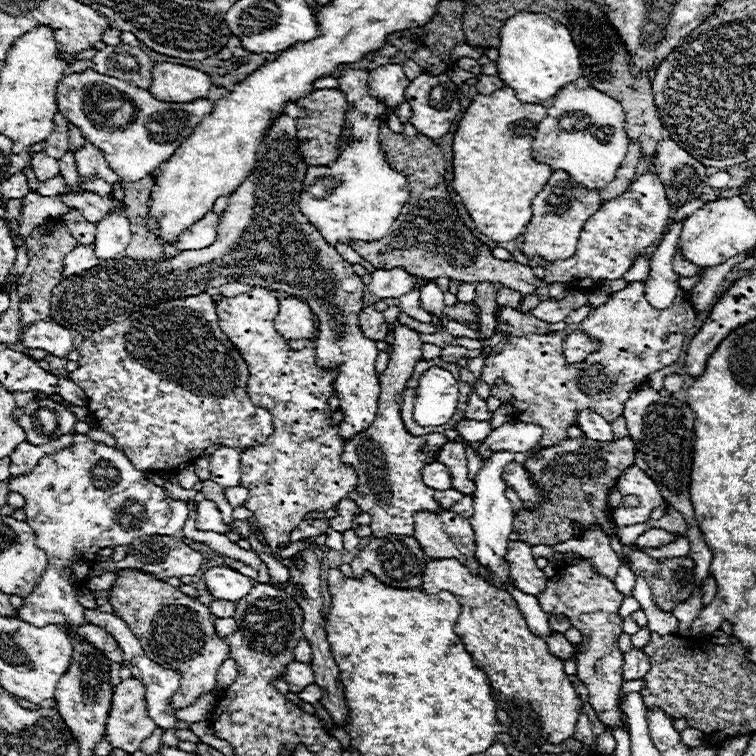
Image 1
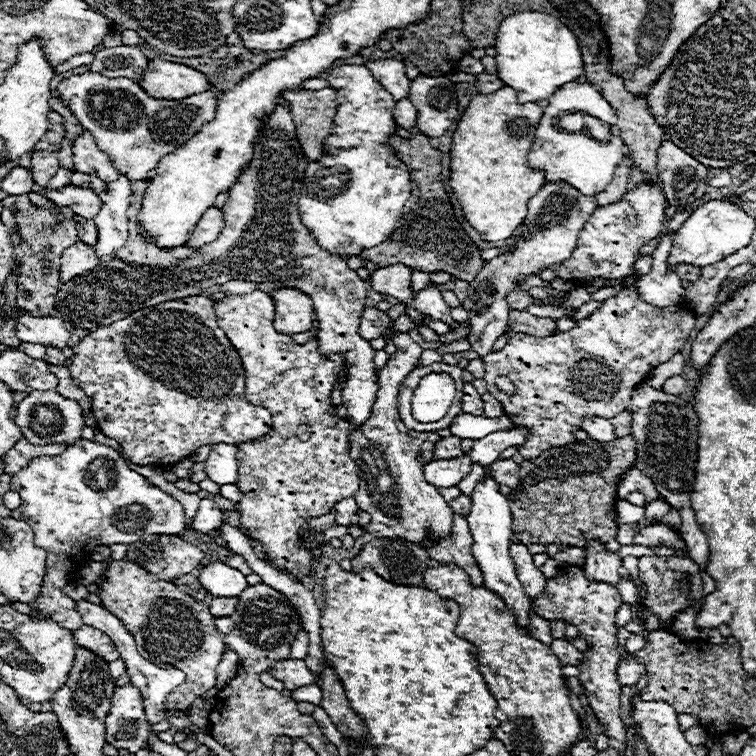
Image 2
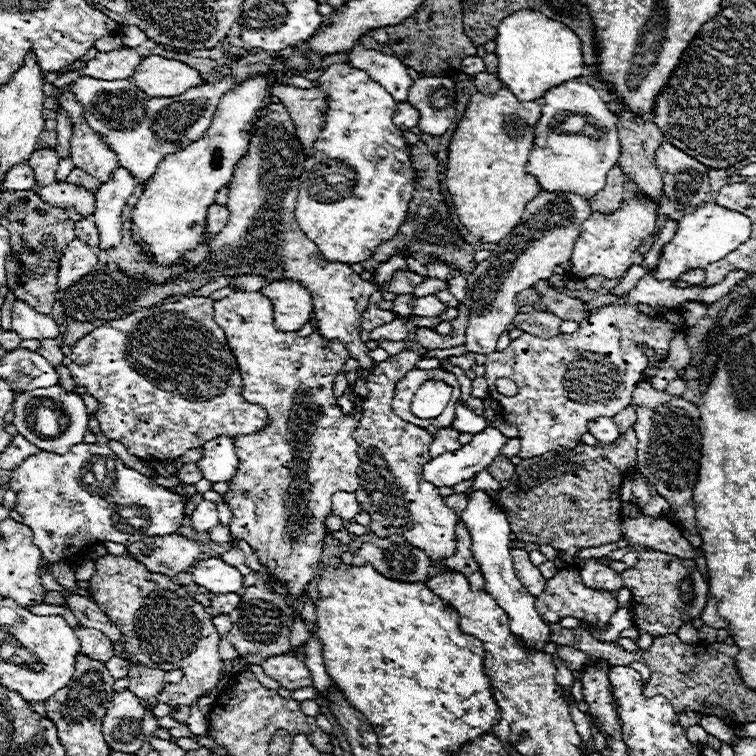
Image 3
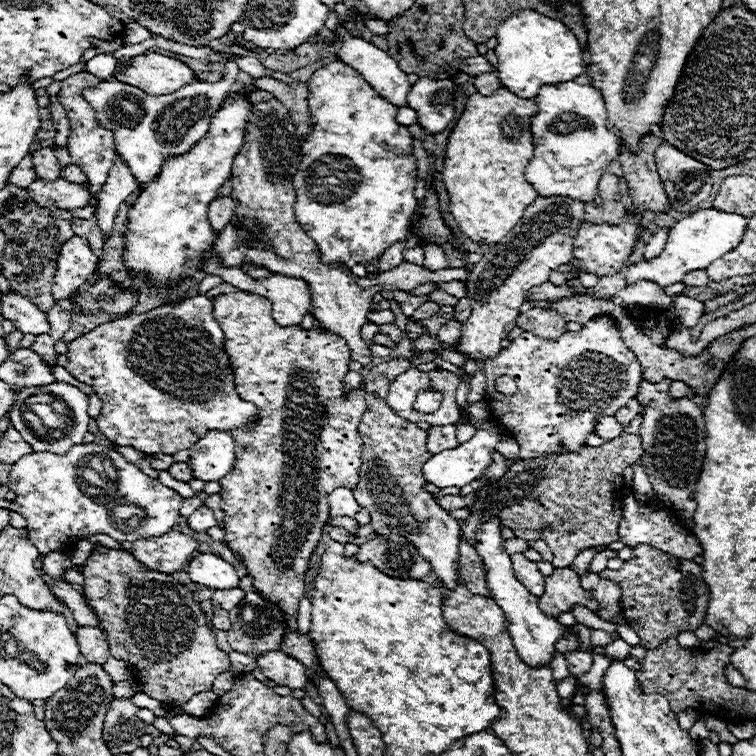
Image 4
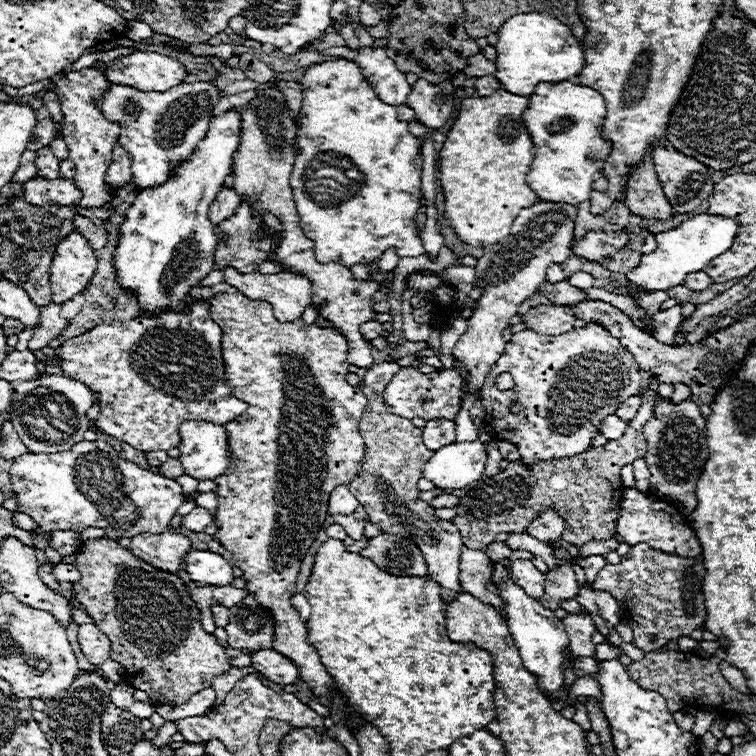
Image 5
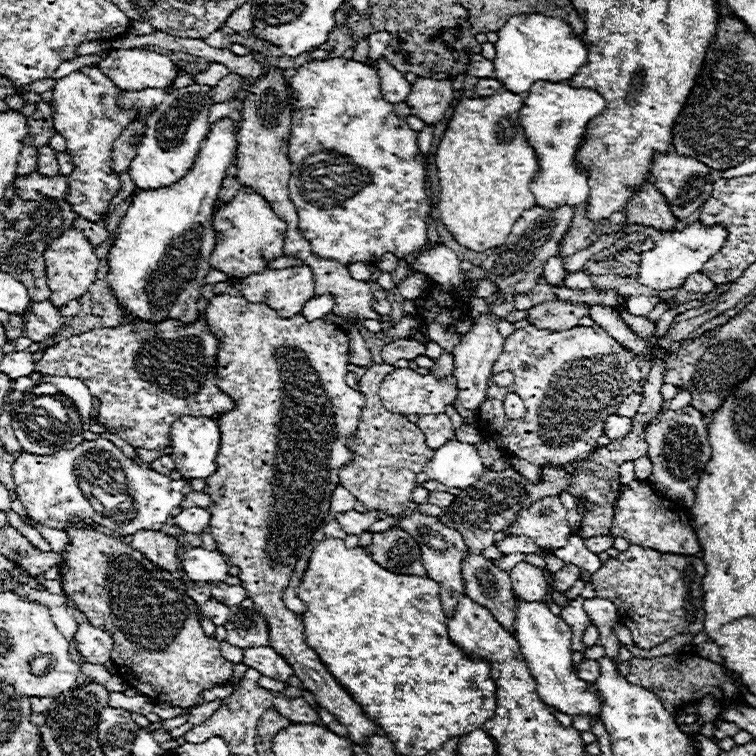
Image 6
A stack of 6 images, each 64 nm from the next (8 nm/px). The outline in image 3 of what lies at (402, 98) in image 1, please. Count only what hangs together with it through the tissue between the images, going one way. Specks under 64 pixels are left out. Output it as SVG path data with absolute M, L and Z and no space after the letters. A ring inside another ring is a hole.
M356 44L350 54L350 64L364 68L382 88L394 96L396 102L404 102L412 80L406 74L406 66L396 56L386 56L374 50L366 50L362 44Z

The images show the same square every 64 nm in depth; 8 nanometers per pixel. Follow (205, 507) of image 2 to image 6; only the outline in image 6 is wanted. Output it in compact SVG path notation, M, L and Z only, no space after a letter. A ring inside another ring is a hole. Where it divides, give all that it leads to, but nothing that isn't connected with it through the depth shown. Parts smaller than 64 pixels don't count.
M188 508L182 514L174 516L174 524L180 526L184 532L202 534L210 526L210 512L204 508Z

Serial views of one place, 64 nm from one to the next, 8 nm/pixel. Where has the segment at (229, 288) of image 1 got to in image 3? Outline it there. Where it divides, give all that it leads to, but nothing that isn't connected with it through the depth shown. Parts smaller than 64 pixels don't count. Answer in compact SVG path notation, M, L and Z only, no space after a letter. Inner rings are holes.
M240 276L240 278L232 278L230 286L240 292L256 292L264 286L264 280L258 276Z

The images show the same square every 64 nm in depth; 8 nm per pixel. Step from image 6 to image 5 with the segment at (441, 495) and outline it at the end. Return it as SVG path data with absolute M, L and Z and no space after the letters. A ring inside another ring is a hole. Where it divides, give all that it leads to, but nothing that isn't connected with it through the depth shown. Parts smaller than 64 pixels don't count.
M444 494L444 496L438 496L430 502L434 508L454 508L456 504L460 504L460 498L454 496L454 494Z

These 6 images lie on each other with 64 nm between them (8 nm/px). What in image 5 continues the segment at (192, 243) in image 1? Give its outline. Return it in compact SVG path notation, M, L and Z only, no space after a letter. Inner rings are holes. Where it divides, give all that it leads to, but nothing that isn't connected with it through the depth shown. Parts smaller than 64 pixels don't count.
M222 188L222 192L210 204L210 222L214 226L220 226L220 222L226 220L226 218L230 218L236 212L238 206L240 206L240 196L234 190Z

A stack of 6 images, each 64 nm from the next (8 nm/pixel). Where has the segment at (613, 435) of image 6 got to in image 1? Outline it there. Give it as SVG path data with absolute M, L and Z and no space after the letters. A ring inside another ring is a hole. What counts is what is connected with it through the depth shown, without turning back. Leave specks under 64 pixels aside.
M584 408L576 416L576 426L584 432L586 438L598 440L598 442L610 442L612 440L612 428L610 422L606 422L600 414Z

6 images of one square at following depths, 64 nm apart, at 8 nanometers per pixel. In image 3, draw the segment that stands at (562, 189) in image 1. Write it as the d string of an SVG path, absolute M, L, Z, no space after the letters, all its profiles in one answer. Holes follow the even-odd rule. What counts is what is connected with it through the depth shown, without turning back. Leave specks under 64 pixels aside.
M540 190L538 196L526 204L524 220L516 228L512 228L510 236L492 244L492 248L488 248L488 250L492 250L494 254L488 260L480 262L476 266L476 270L466 278L468 286L466 286L464 304L470 308L468 310L470 316L468 316L468 330L466 330L464 346L468 352L476 352L476 354L496 352L496 342L498 342L500 334L508 330L514 316L518 314L518 308L514 306L516 294L522 292L524 288L530 288L536 280L548 280L556 266L566 264L570 260L576 238L578 238L578 230L580 230L582 222L588 220L590 214L592 214L592 208L590 208L588 200L574 194L574 192L544 192L544 190Z

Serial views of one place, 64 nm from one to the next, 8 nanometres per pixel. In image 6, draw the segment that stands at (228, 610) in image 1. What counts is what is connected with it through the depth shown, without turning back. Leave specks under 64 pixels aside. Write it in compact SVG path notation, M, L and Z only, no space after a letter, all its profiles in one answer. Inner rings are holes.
M218 584L212 588L212 598L220 600L222 604L236 606L246 598L246 590L242 586L228 586L228 584Z

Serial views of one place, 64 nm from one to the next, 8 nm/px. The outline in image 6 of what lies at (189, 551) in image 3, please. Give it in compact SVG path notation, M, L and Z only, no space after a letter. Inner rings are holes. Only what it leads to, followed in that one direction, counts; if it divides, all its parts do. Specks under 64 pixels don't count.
M136 532L132 536L134 550L142 552L152 564L156 564L162 570L174 572L180 566L180 542L174 536L162 534L162 532Z

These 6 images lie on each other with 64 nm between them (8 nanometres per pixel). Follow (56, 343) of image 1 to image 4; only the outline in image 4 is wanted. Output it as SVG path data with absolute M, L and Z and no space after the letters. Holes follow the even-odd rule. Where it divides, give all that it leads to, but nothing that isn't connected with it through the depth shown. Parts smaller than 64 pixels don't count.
M10 292L2 296L2 316L14 320L12 324L22 334L50 334L50 322L46 320L44 312L40 312L26 296Z

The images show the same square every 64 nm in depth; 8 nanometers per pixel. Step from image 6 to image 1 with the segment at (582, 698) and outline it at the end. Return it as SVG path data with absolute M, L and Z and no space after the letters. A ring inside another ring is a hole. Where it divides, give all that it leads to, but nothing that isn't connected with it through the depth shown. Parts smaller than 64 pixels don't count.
M494 452L490 458L482 460L482 468L476 474L476 492L474 492L474 516L470 520L472 530L476 532L476 558L480 564L488 566L494 572L494 578L488 578L492 584L502 588L502 582L510 582L508 578L508 564L502 560L508 548L510 534L514 532L514 514L512 514L512 502L506 498L506 482L502 480L502 470L514 462L512 452Z

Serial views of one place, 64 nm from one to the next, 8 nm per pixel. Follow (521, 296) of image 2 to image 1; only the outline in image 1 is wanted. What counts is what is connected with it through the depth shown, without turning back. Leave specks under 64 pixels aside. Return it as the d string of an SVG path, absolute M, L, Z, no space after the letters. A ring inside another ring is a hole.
M498 288L496 292L496 302L502 304L502 306L510 306L510 308L516 308L516 304L520 302L522 294L516 292L516 290L510 290L510 288Z

